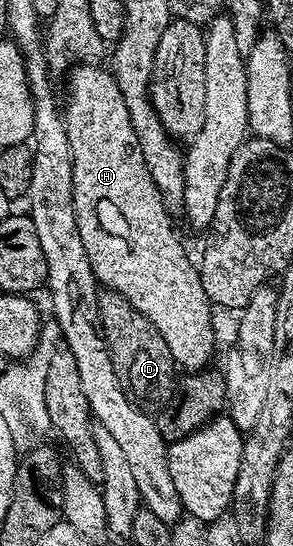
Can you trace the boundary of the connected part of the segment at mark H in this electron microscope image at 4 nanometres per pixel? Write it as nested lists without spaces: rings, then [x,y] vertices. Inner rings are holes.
[[[79,64],[69,73],[68,79],[70,79],[70,105],[64,108],[64,119],[66,121],[66,133],[68,134],[68,146],[70,147],[70,158],[72,160],[72,202],[76,210],[76,226],[80,230],[80,242],[84,242],[84,250],[88,254],[88,262],[92,266],[92,274],[98,279],[99,285],[103,289],[128,298],[128,302],[132,302],[132,306],[136,306],[136,310],[140,310],[140,314],[144,314],[144,318],[148,322],[152,322],[152,326],[158,331],[160,338],[164,338],[164,342],[168,342],[168,350],[179,369],[186,368],[182,370],[187,373],[201,372],[209,365],[206,363],[214,356],[214,316],[210,313],[212,305],[208,294],[204,294],[202,278],[195,261],[194,264],[190,261],[190,256],[186,253],[185,246],[178,241],[178,236],[174,233],[174,224],[170,221],[171,209],[166,201],[163,200],[156,182],[152,182],[152,174],[144,162],[144,154],[140,150],[140,142],[136,138],[136,130],[132,130],[132,118],[128,114],[128,106],[124,102],[124,94],[120,94],[120,86],[114,81],[113,75],[107,69],[105,72],[102,66]]]

